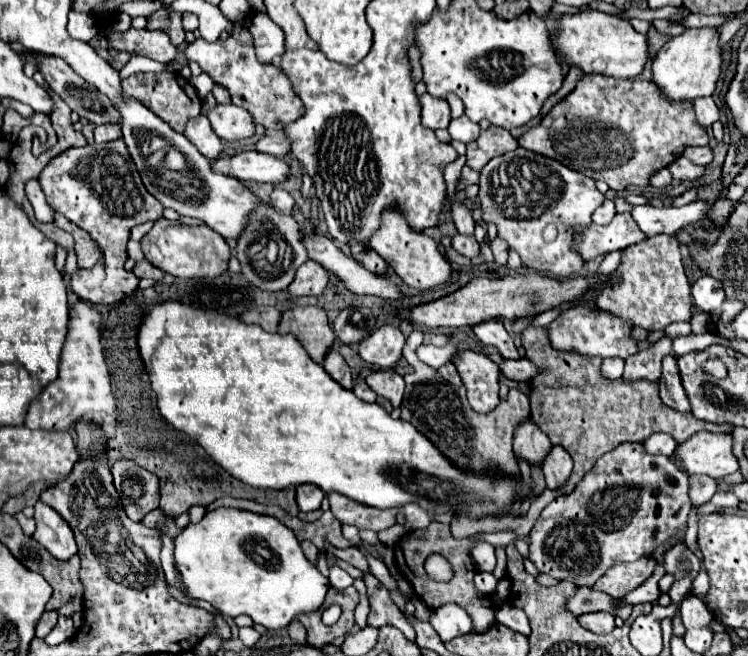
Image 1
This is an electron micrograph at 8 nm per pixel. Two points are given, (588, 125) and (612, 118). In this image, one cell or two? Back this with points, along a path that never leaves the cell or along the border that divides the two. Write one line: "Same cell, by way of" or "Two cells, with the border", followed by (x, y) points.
Same cell, by way of (600, 125)

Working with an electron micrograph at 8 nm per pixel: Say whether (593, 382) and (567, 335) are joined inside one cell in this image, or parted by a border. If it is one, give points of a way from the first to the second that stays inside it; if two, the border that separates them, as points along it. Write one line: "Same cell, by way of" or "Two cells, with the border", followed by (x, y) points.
Two cells, with the border (547, 327), (549, 331), (549, 340), (556, 349), (562, 351), (568, 349), (576, 350), (577, 352), (584, 354), (585, 356), (600, 356), (602, 359)

